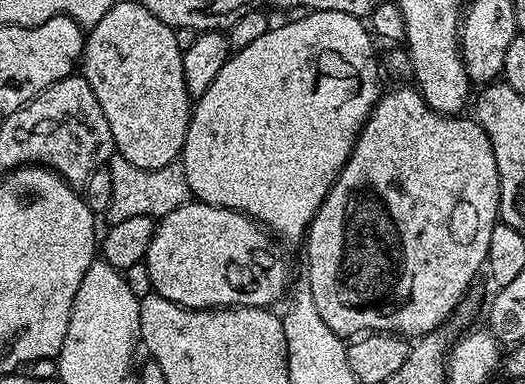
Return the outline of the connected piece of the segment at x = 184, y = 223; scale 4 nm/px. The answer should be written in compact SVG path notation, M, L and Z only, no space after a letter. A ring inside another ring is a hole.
M192 199L188 204L178 207L174 211L159 218L156 221L156 230L152 233L150 247L146 264L150 271L150 283L154 292L160 296L165 296L168 301L190 309L230 309L236 306L246 308L265 308L275 306L274 303L280 296L287 294L290 289L290 278L288 279L288 261L284 258L284 253L275 245L273 234L261 222L239 213L236 209L224 209L220 205L207 205L205 201Z

